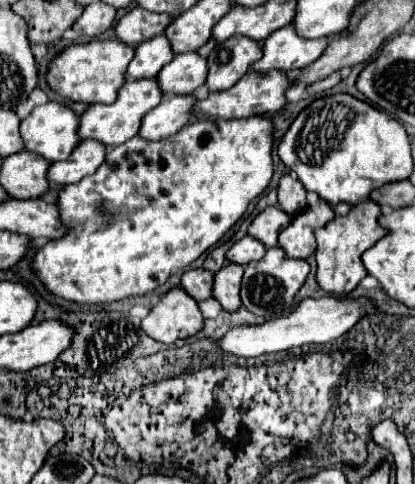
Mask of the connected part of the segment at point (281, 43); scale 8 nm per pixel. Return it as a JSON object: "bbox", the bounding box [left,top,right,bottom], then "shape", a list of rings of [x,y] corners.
{"bbox":[251,25,327,73],"shape":[[[287,25],[287,27],[281,27],[277,29],[275,33],[271,33],[265,41],[263,41],[263,57],[251,65],[253,71],[257,73],[265,73],[265,71],[273,71],[273,69],[279,69],[279,71],[297,71],[309,63],[313,63],[325,49],[327,45],[327,39],[301,39],[295,31],[293,31],[293,25]]]}

